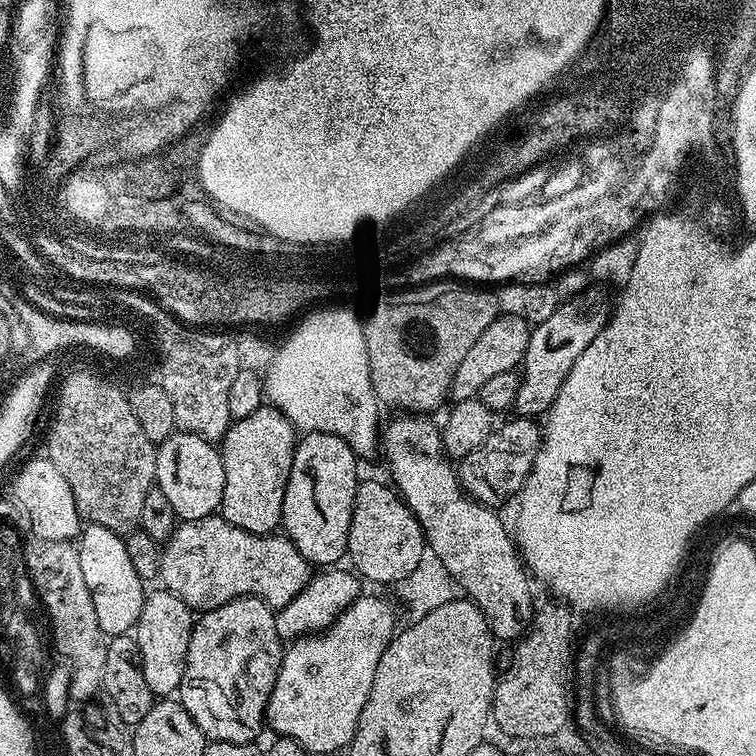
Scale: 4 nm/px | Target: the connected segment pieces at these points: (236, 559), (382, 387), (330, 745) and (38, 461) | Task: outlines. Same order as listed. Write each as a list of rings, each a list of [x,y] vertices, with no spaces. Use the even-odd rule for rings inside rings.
[[[213,514],[201,520],[185,520],[177,523],[172,535],[163,541],[158,580],[159,583],[164,583],[161,585],[167,591],[182,598],[182,602],[186,602],[188,608],[203,614],[243,596],[256,596],[269,608],[278,610],[282,606],[286,606],[286,602],[290,602],[290,598],[299,594],[308,585],[308,581],[312,579],[313,575],[314,572],[308,560],[302,558],[302,554],[287,535],[259,536],[226,522],[224,517],[219,514]]]
[[[460,282],[428,283],[421,287],[409,287],[407,290],[391,291],[382,304],[373,303],[369,307],[368,317],[365,315],[362,320],[364,337],[366,338],[366,354],[370,362],[370,378],[374,386],[374,394],[385,409],[400,408],[396,410],[404,414],[432,414],[432,411],[444,399],[446,401],[449,399],[452,383],[454,382],[454,373],[458,370],[458,362],[462,362],[462,358],[466,358],[466,353],[470,351],[470,346],[474,346],[474,342],[478,342],[478,338],[482,335],[482,330],[486,330],[486,326],[490,326],[490,322],[494,322],[502,314],[499,298],[492,292],[479,292],[479,290],[481,290],[479,287],[465,286]]]
[[[361,594],[322,634],[297,636],[282,652],[280,673],[274,682],[266,713],[267,727],[272,727],[277,737],[285,736],[298,742],[309,754],[343,753],[356,733],[358,718],[374,682],[374,670],[378,670],[378,662],[397,631],[395,610],[380,596]]]
[[[40,454],[21,466],[20,473],[12,484],[12,496],[16,499],[17,506],[28,515],[28,520],[32,523],[33,530],[41,536],[41,541],[72,542],[79,537],[82,521],[78,506],[74,506],[74,493],[70,491],[66,478],[62,478],[58,466],[54,466],[54,462],[50,462],[47,455]]]

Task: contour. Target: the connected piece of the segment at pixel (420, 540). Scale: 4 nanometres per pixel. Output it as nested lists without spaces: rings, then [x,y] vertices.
[[[364,479],[357,483],[346,556],[349,561],[352,559],[351,567],[365,581],[396,586],[421,561],[426,551],[426,541],[416,515],[398,498],[395,487],[385,484],[380,480]]]

